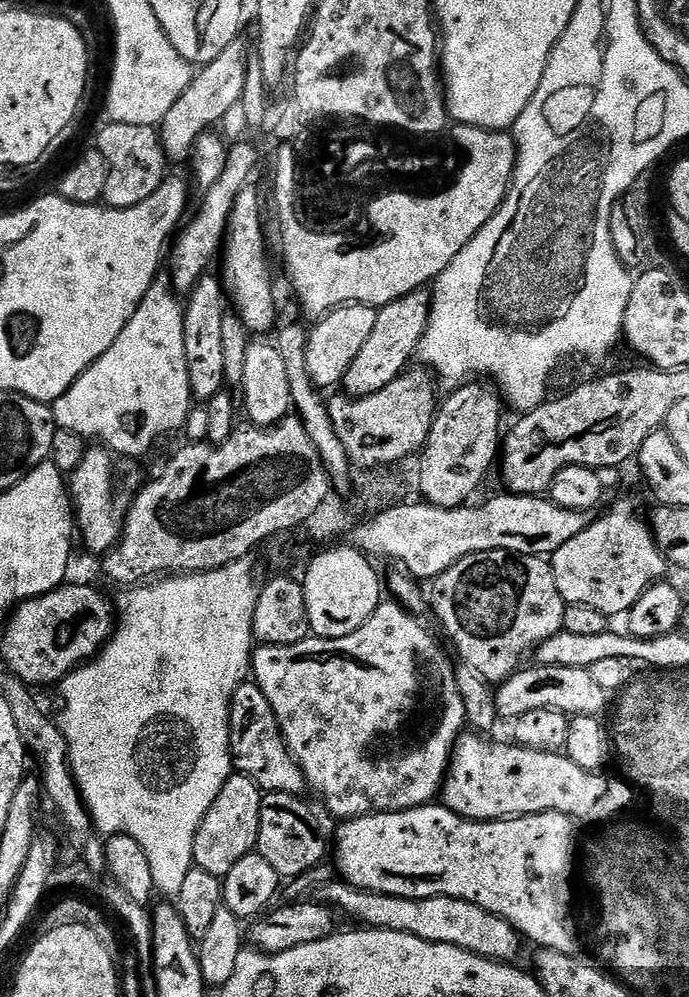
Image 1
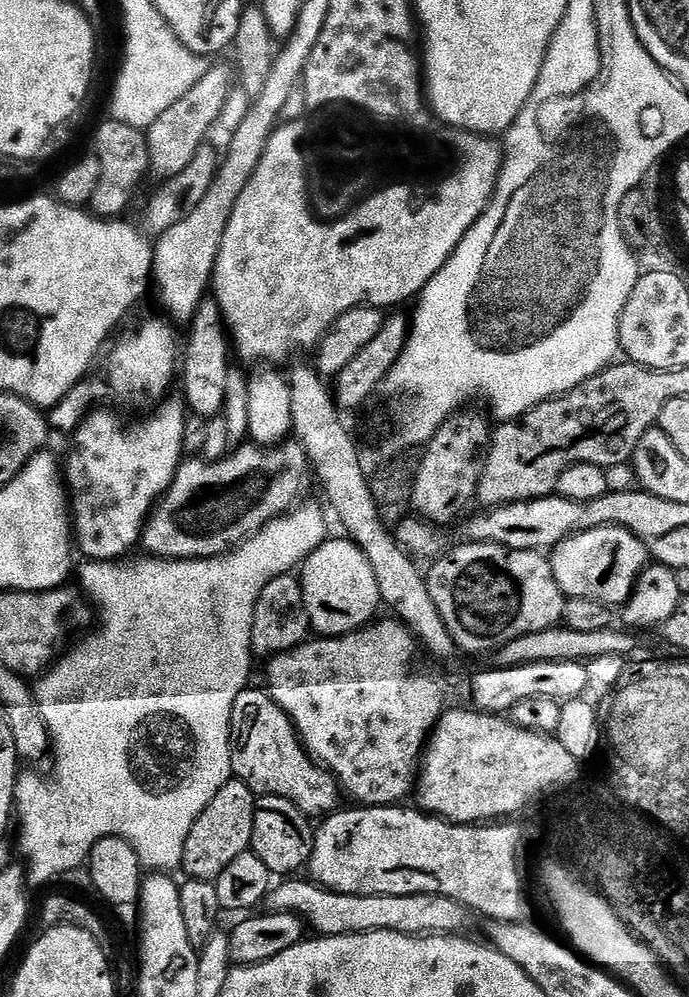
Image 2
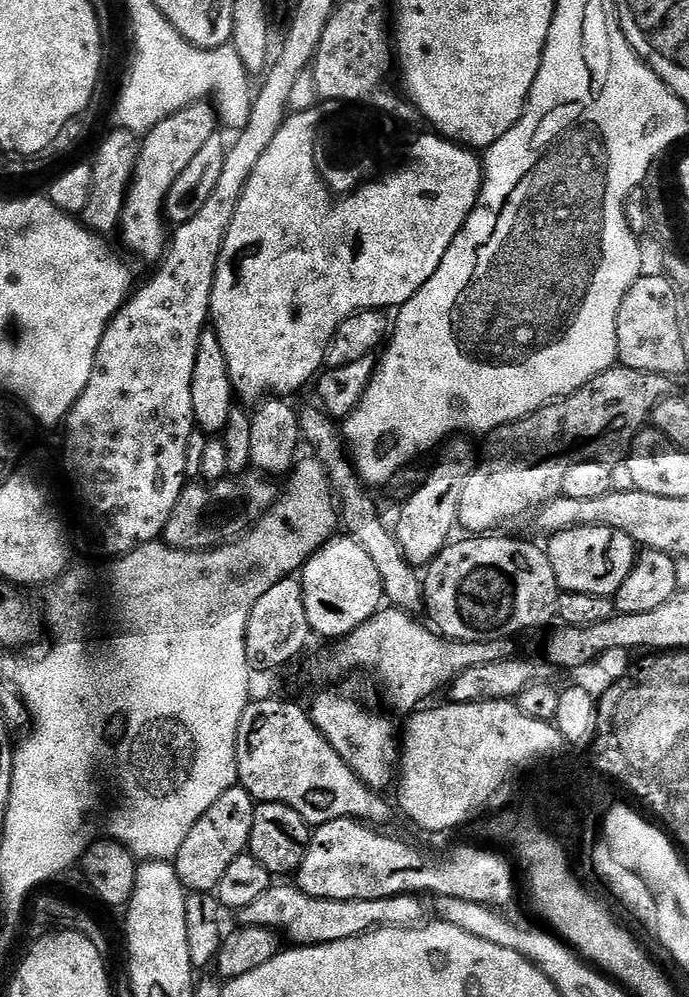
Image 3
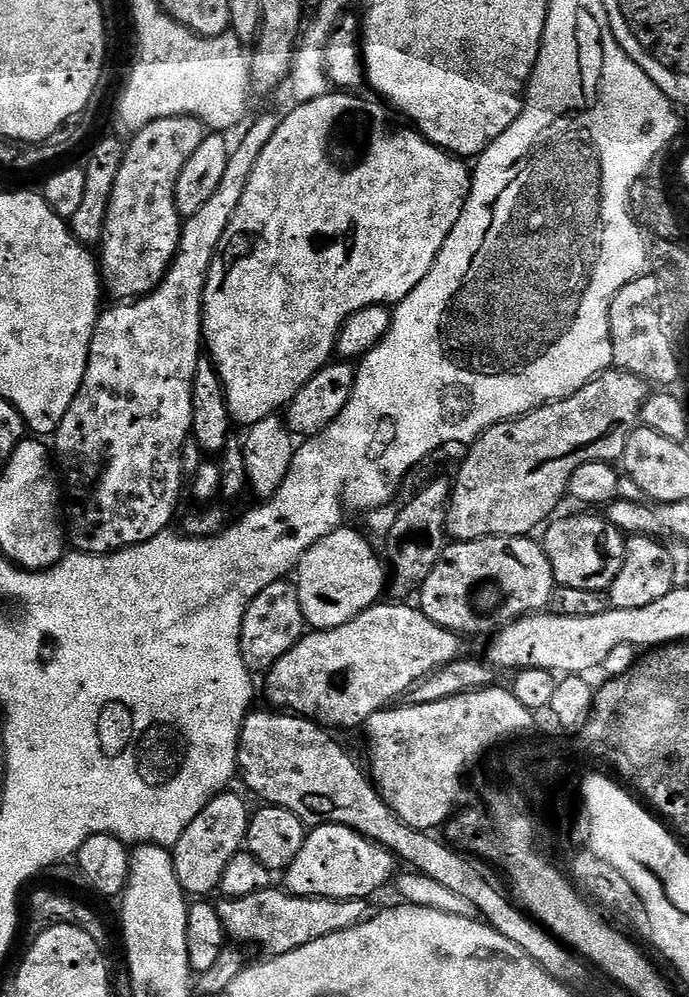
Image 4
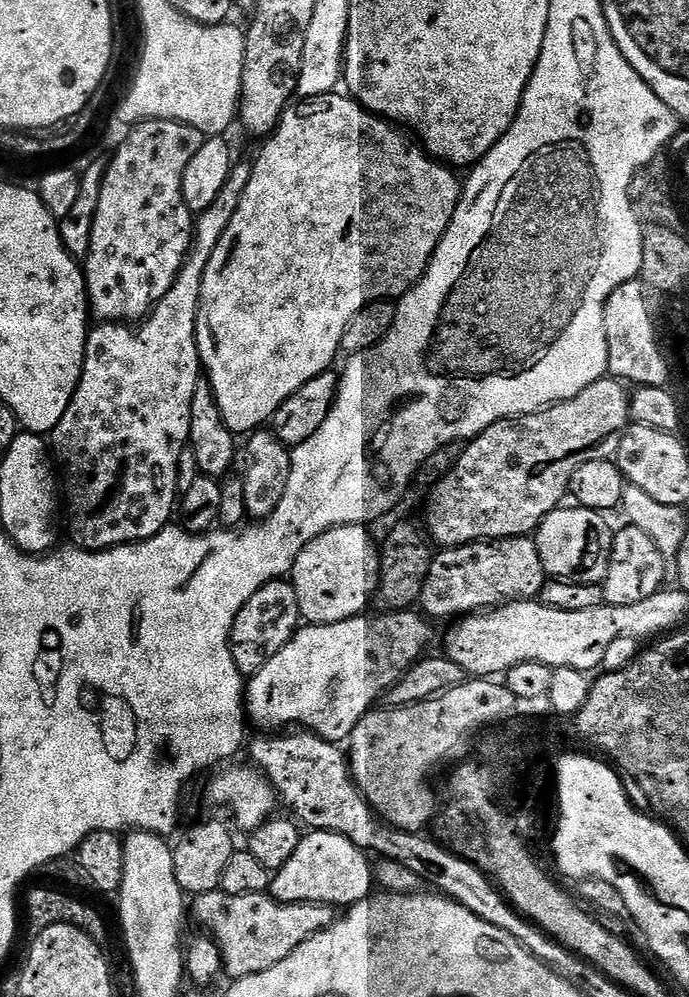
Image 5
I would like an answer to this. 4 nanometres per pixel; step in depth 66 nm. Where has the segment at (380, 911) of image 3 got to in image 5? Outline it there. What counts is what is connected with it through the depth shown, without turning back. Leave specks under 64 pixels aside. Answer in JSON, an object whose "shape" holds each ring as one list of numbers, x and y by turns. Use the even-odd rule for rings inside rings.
{"shape":[[219,890,195,897,190,912,204,927,201,929,218,942,224,972,232,975,233,981,278,966,278,962,290,958,302,942,329,928,338,918,337,909,331,904,283,904,273,900,268,892,226,894]]}

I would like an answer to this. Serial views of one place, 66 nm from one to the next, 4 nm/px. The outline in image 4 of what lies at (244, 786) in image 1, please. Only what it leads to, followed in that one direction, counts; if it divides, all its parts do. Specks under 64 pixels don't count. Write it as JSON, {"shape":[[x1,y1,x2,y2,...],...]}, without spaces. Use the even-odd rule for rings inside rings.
{"shape":[[225,790,219,792,209,804,201,810,198,818,194,818,194,822,190,822,190,826,186,826,186,831,182,834,182,838,178,838,176,847,171,849,172,861,174,862,174,874,178,874,178,882,182,886,182,890,192,898,208,898,217,891,222,882,222,870,226,870,230,858,234,858,234,854,238,854,245,847,244,839,248,833,248,818,250,815,250,807,233,790]]}

